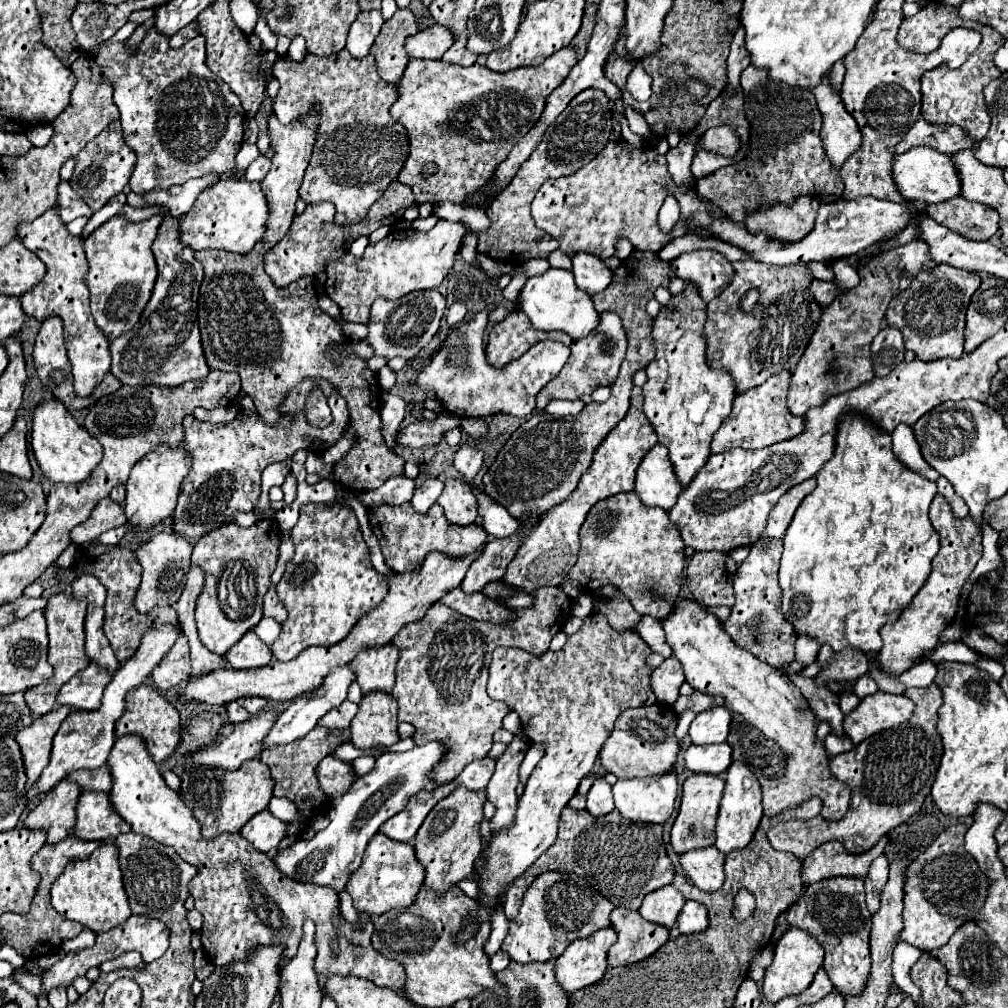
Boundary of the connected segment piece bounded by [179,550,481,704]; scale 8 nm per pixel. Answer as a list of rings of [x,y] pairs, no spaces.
[[[477,550],[475,554],[471,554],[467,558],[453,560],[453,558],[443,558],[441,552],[431,552],[425,558],[425,562],[419,566],[419,574],[415,570],[415,572],[389,576],[387,578],[389,592],[383,598],[383,602],[373,612],[369,612],[369,616],[363,616],[357,622],[357,628],[353,628],[353,632],[349,632],[349,636],[345,640],[341,640],[341,644],[333,644],[329,648],[307,648],[305,652],[301,652],[301,656],[297,656],[289,662],[271,660],[267,666],[261,666],[261,668],[217,670],[207,676],[201,676],[197,680],[189,680],[185,684],[185,688],[181,688],[179,694],[187,702],[199,700],[199,702],[207,702],[207,704],[225,704],[225,702],[233,702],[233,700],[239,700],[245,696],[261,696],[261,698],[271,698],[271,700],[293,700],[293,698],[301,696],[303,692],[315,692],[323,684],[329,670],[349,664],[363,650],[389,644],[389,640],[405,624],[421,620],[421,616],[425,616],[425,612],[431,604],[435,604],[445,592],[449,592],[461,584],[469,564],[475,560],[477,554],[481,554],[481,550]]]

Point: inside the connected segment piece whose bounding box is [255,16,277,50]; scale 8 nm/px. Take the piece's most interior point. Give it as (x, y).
(267, 37)

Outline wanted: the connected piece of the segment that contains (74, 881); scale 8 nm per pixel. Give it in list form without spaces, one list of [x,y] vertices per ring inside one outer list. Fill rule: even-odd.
[[[103,842],[89,858],[67,864],[63,874],[51,886],[51,904],[61,916],[81,922],[85,928],[97,934],[121,926],[131,916],[131,908],[123,890],[117,846],[113,842]]]

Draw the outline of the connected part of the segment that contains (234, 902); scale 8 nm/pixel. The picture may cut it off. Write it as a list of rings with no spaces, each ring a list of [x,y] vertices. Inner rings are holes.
[[[123,734],[117,738],[109,752],[107,766],[113,778],[113,788],[109,792],[111,804],[123,820],[131,824],[131,830],[175,848],[185,862],[197,868],[197,876],[189,882],[189,894],[195,898],[195,910],[203,914],[201,942],[215,966],[241,962],[255,952],[257,946],[283,946],[279,962],[279,968],[283,970],[299,950],[305,920],[313,920],[317,928],[317,976],[357,976],[405,996],[405,968],[395,960],[387,960],[371,946],[373,920],[367,912],[359,912],[359,924],[347,922],[333,888],[303,884],[281,876],[273,860],[263,852],[257,852],[241,838],[241,834],[221,834],[215,840],[201,838],[201,826],[193,812],[189,812],[181,796],[165,784],[145,740],[139,734]],[[335,938],[339,938],[337,950],[333,950]]]

